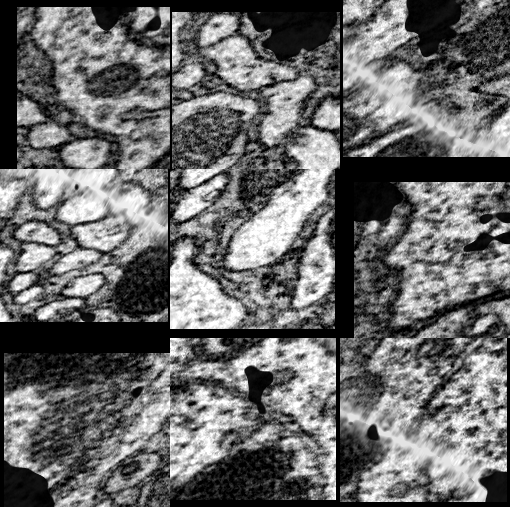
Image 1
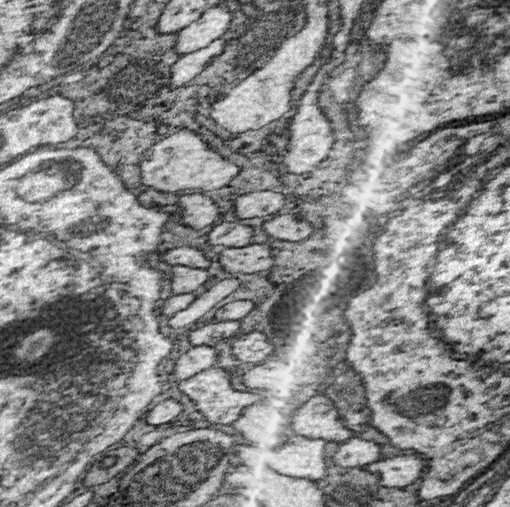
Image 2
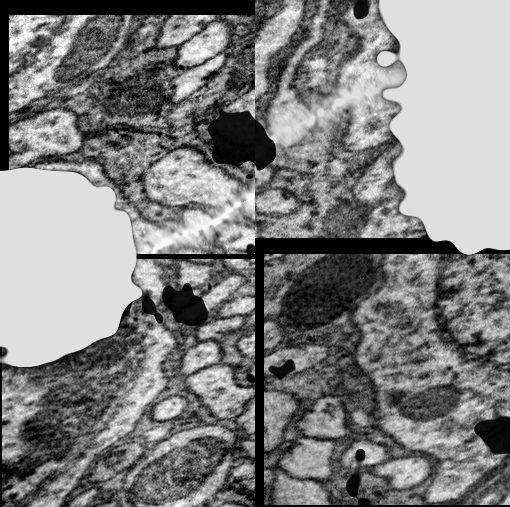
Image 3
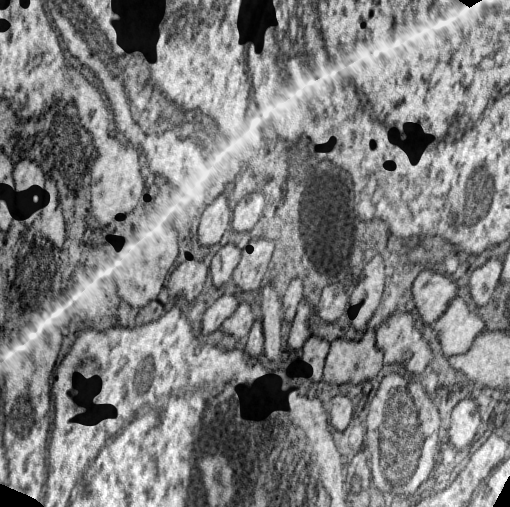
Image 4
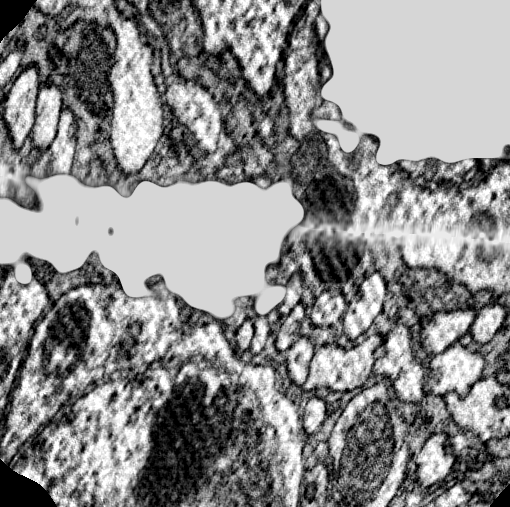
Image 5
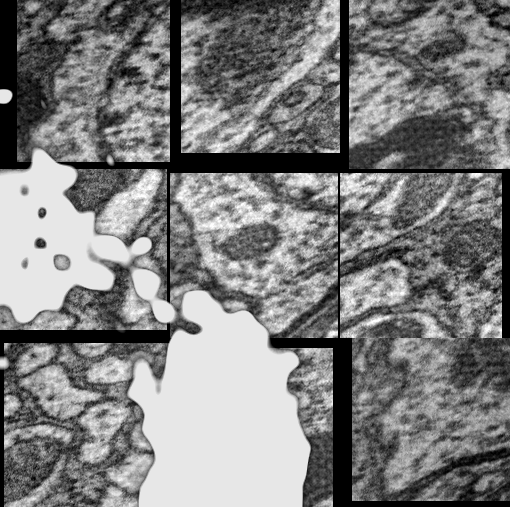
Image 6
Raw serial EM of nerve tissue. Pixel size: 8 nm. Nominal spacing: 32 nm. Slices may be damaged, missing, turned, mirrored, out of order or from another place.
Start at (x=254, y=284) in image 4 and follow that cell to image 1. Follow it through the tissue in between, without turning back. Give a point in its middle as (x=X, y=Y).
(x=107, y=235)

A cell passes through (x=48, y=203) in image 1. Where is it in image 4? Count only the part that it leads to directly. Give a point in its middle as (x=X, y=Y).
(x=186, y=281)

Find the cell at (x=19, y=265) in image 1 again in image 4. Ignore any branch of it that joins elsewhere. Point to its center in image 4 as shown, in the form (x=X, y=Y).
(x=239, y=325)

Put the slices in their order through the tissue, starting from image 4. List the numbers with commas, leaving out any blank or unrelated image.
4, 3, 2, 6, 5, 1

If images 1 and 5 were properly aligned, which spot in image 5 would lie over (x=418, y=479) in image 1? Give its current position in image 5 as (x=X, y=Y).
(x=398, y=178)

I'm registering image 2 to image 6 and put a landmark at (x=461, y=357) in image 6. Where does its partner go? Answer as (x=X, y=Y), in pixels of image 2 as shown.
(x=450, y=17)

